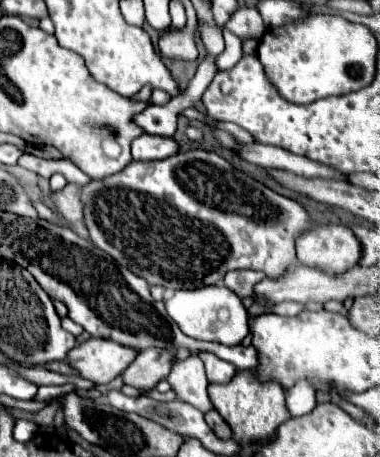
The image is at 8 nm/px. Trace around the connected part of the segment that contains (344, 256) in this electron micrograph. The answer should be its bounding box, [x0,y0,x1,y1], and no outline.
[297,224,361,274]

